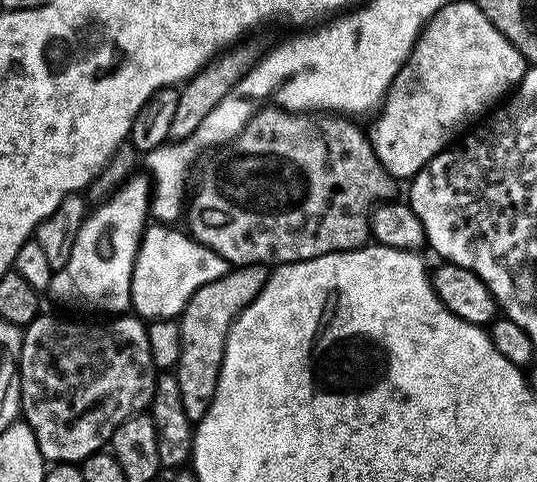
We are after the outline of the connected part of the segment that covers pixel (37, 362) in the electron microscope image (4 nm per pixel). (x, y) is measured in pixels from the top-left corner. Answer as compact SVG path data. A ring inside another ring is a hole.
M41 313L37 315L33 323L23 328L20 340L20 369L18 372L20 380L20 415L23 422L27 423L28 428L34 433L34 437L38 441L38 449L44 460L49 464L83 464L84 460L96 451L105 450L111 444L114 429L118 429L118 425L122 425L122 421L126 421L131 415L141 414L151 404L158 372L154 361L150 357L150 337L148 336L145 320L132 313L121 313L104 322L108 323L75 323L72 319L55 319L52 315Z

